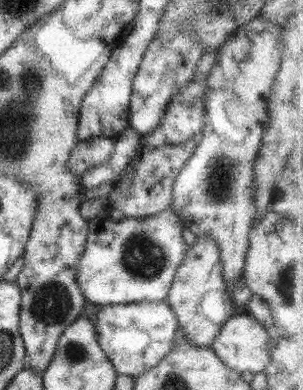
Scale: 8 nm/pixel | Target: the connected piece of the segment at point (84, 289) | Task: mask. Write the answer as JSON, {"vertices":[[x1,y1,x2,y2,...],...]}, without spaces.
{"vertices":[[173,209,142,218,125,216,122,220,114,220,105,212,87,222,86,246,77,269,77,283,85,299,102,306,167,299,177,269,190,249,181,236,183,225]]}

